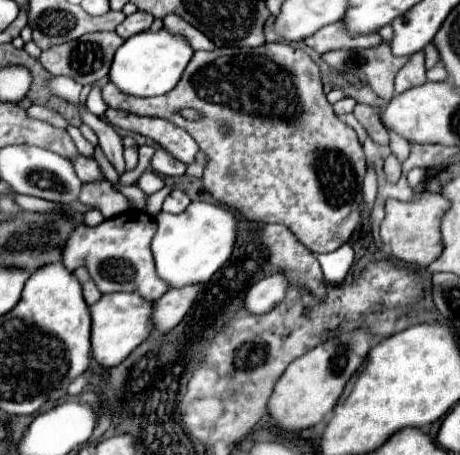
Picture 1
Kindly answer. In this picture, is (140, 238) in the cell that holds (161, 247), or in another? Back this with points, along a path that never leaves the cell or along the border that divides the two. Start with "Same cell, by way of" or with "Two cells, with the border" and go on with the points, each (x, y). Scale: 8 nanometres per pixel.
Two cells, with the border (155, 216), (157, 233), (151, 242), (151, 250), (158, 275), (164, 281), (169, 282), (171, 288)

